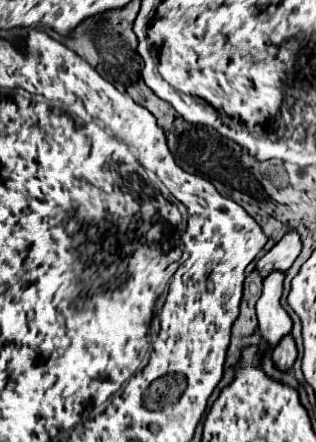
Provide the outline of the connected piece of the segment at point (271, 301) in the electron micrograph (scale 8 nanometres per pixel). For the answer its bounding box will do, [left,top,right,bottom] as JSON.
[256,272,292,348]

